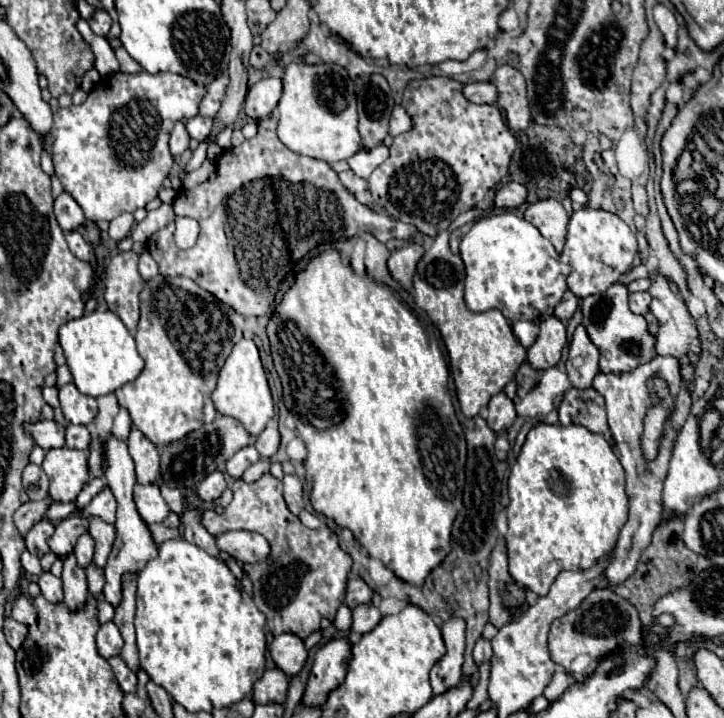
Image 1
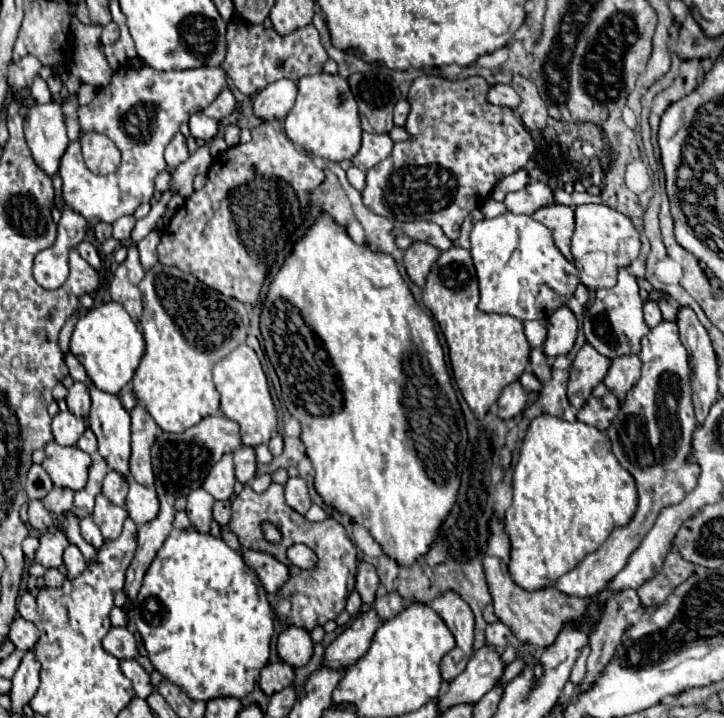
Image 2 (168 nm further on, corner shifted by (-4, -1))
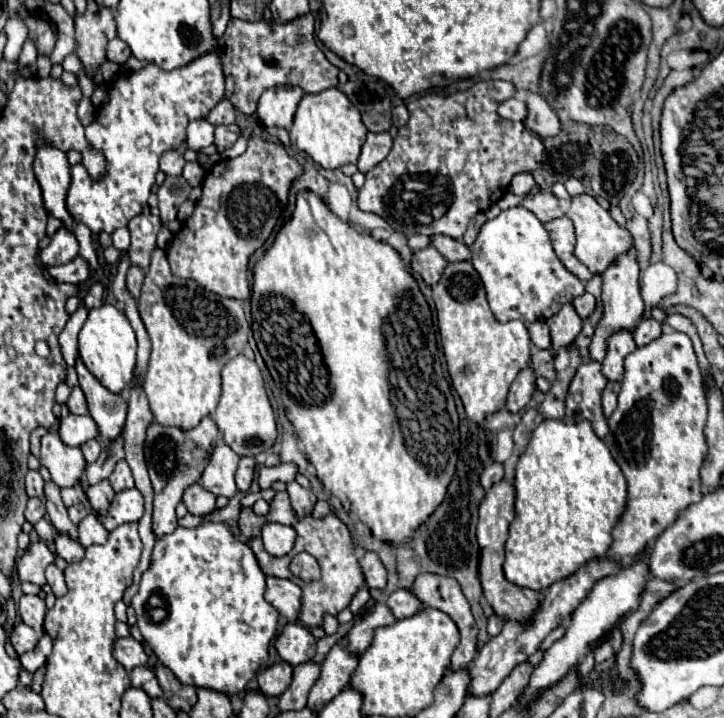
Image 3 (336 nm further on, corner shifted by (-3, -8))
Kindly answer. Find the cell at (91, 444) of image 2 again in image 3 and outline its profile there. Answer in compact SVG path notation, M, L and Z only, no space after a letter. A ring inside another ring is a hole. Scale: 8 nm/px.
M91 439L91 441L83 443L83 445L81 445L81 451L83 451L87 463L97 461L97 457L99 457L99 453L101 453L101 443L99 443L99 439Z

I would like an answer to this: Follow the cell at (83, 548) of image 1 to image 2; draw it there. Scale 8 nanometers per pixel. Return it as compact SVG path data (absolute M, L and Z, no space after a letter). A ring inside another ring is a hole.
M86 516L86 518L80 520L80 528L82 528L82 538L84 538L86 542L90 542L94 548L100 548L100 546L104 544L104 538L102 538L100 530L98 530L98 526L92 522L90 516Z

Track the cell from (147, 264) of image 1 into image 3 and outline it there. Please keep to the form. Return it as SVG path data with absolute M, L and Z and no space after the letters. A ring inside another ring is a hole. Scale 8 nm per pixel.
M135 215L127 229L131 233L131 247L127 249L127 255L133 265L147 269L151 261L151 251L155 249L157 231L161 227L159 217L155 215Z

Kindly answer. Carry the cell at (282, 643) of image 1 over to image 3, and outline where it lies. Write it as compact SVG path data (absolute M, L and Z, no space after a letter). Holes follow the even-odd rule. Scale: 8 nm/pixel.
M287 623L275 639L275 649L289 665L301 665L315 655L315 637L303 623Z

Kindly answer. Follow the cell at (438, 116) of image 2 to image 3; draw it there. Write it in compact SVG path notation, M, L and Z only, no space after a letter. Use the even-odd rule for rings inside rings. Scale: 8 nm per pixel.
M479 81L467 91L457 91L453 95L425 93L407 101L409 121L399 127L391 153L377 163L359 189L359 209L371 211L383 217L395 231L411 235L447 235L453 239L463 239L469 221L499 201L511 177L517 173L531 173L543 161L543 141L535 137L523 123L507 121L497 113L499 103L515 97L517 89L509 81Z

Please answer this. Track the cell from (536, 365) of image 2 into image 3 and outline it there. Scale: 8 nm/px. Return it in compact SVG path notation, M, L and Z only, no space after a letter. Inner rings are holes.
M539 349L531 355L531 367L537 375L553 381L555 379L555 367L553 367L553 351L551 349Z

